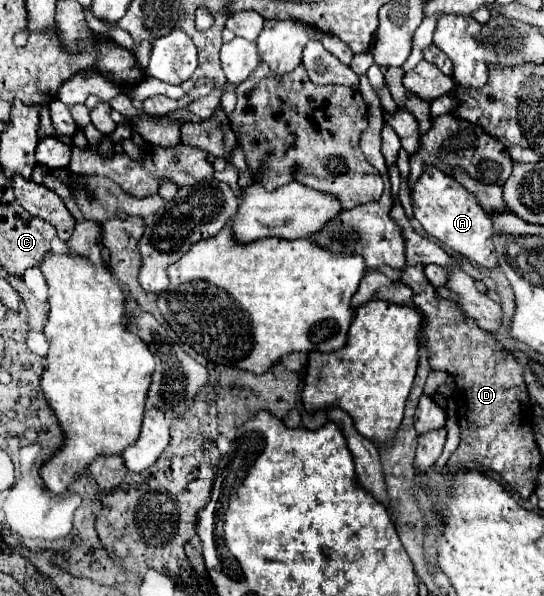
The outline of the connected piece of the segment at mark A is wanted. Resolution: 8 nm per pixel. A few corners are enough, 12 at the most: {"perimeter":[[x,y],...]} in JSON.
{"perimeter":[[424,168],[414,218],[452,254],[494,270],[494,226],[452,176]]}

